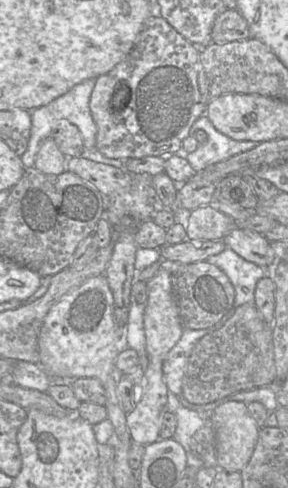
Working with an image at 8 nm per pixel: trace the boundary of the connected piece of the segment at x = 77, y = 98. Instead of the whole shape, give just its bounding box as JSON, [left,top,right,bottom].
[21,78,97,168]

